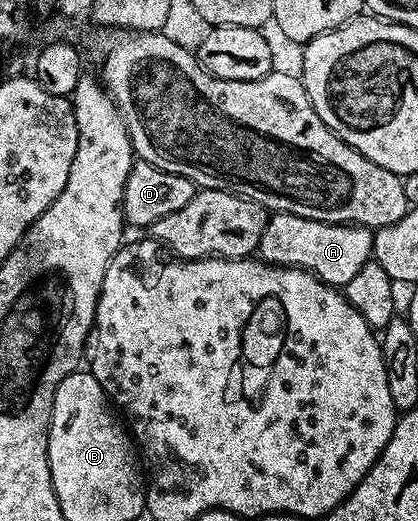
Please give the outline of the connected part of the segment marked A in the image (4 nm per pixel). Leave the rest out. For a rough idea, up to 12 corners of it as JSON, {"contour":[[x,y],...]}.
{"contour":[[273,213],[259,257],[342,288],[373,231]]}

